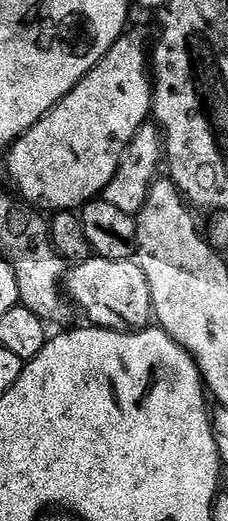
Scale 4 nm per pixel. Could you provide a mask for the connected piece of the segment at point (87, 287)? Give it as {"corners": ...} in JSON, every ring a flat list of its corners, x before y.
{"corners":[[95,255,87,261,77,261,67,270,62,281,66,296,77,310,84,312,85,322,98,329,113,329,119,333,136,333,153,324,150,283,142,275,135,259,106,259]]}

